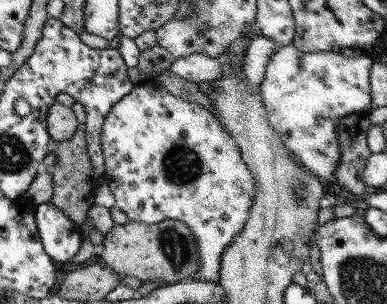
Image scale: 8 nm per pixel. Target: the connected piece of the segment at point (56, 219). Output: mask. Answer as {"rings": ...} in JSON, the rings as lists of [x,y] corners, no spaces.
{"rings":[[[50,202],[35,206],[33,213],[37,234],[47,256],[65,264],[81,246],[80,228]]]}

